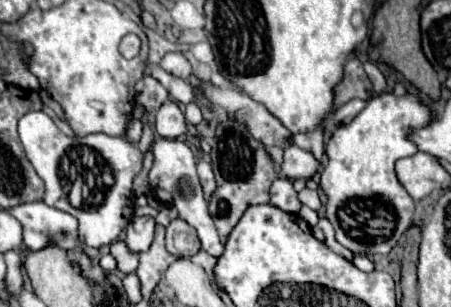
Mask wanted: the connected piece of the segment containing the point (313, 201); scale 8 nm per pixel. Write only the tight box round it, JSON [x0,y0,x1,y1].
[298,188,322,212]

